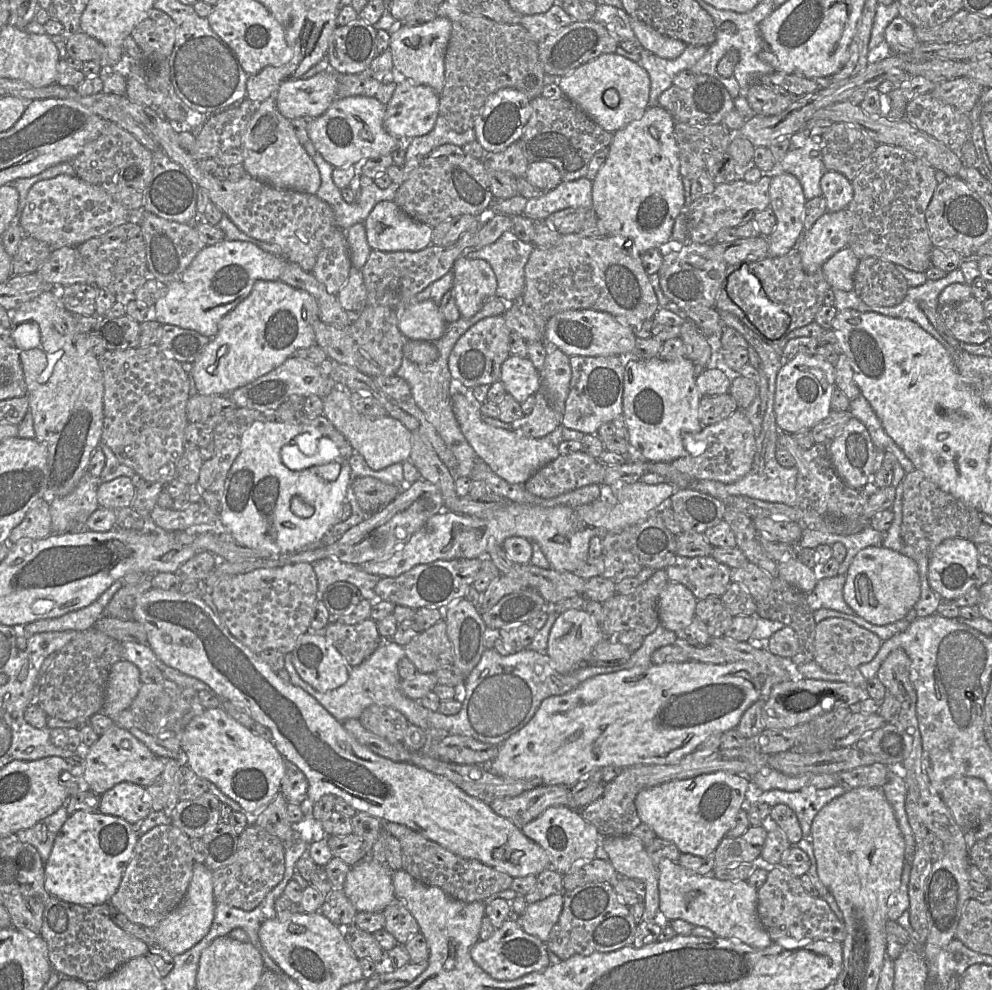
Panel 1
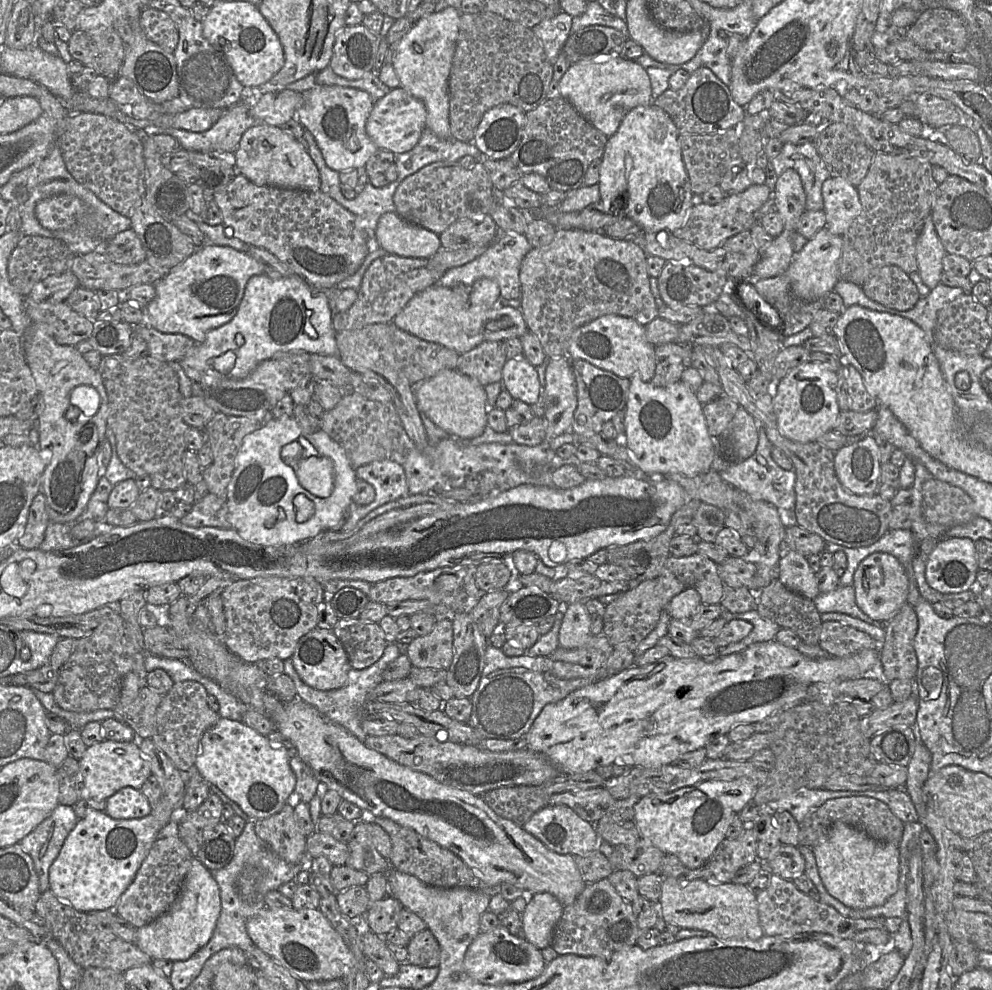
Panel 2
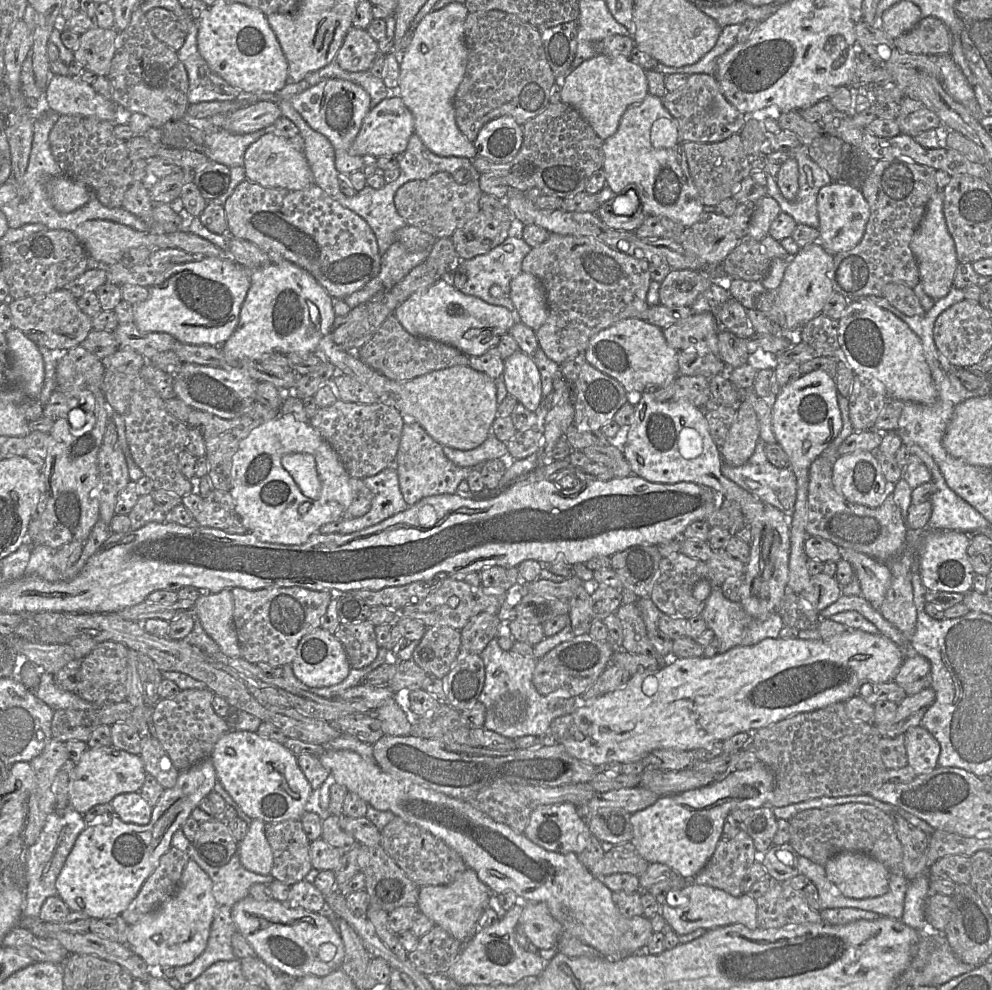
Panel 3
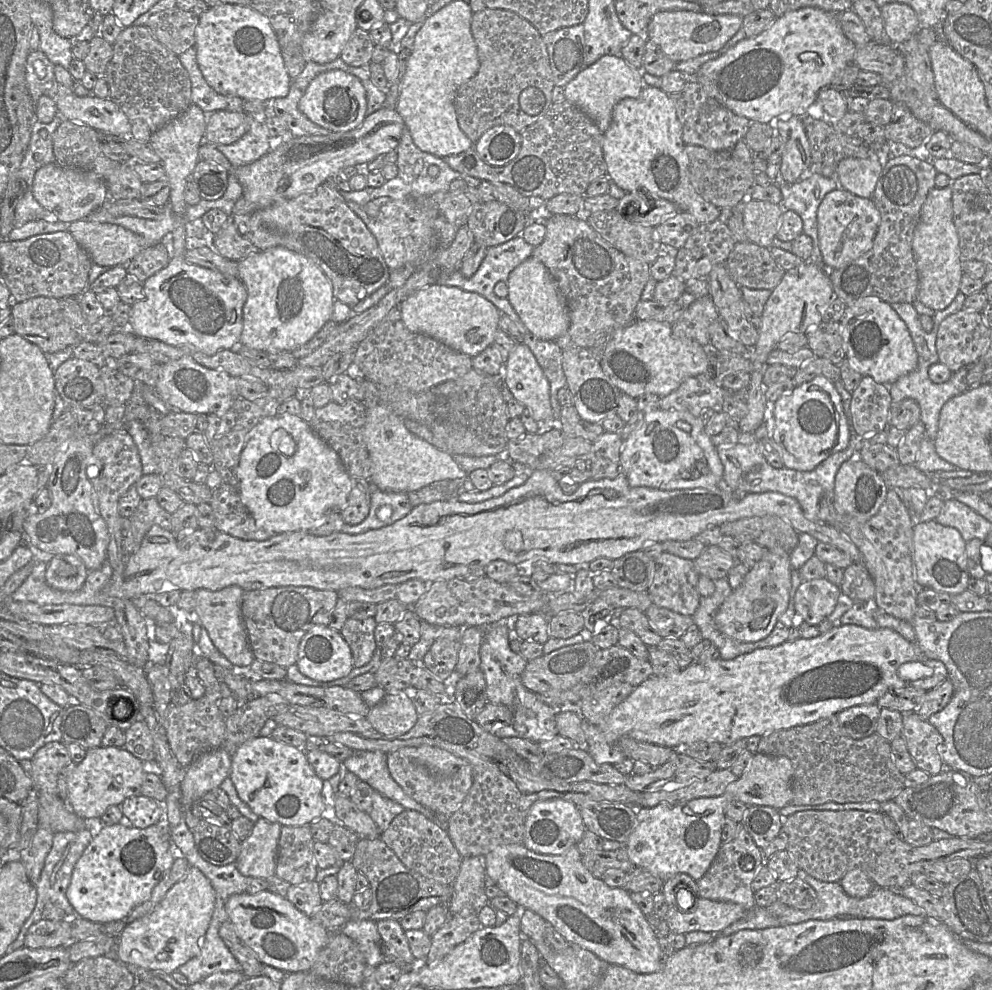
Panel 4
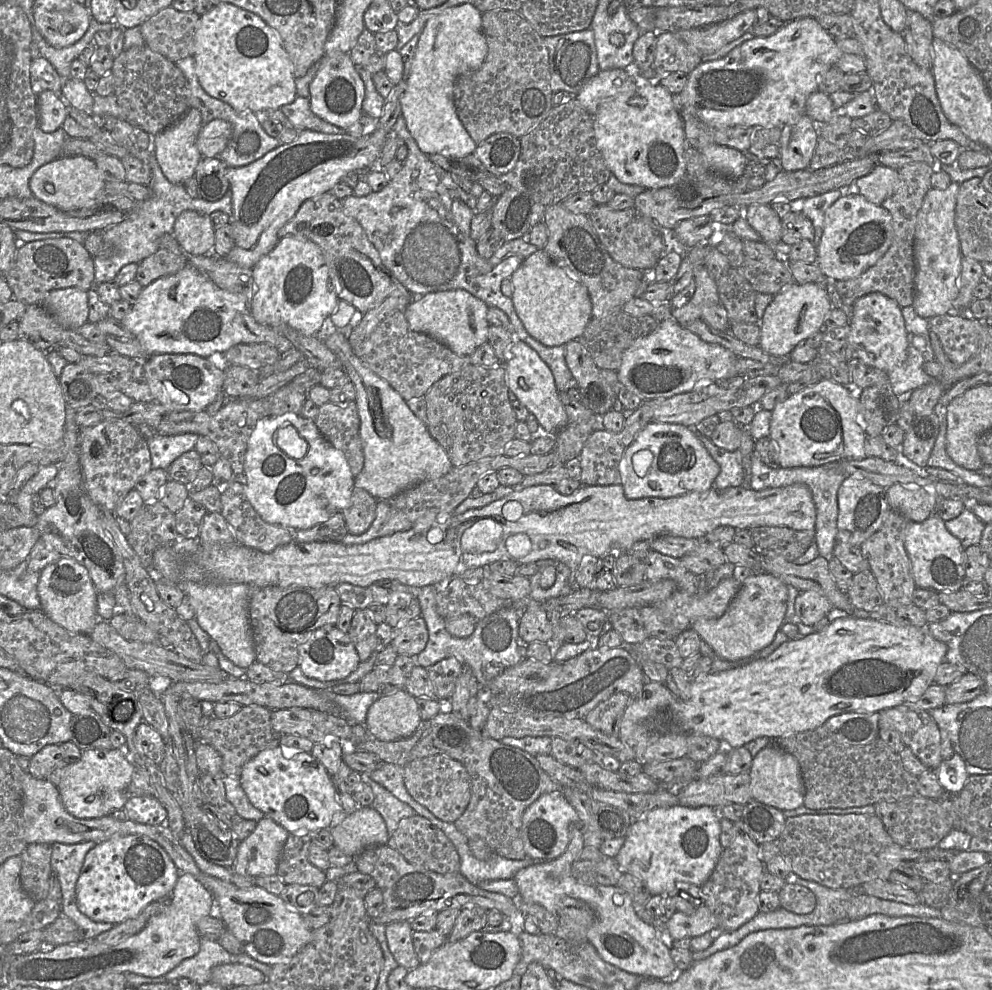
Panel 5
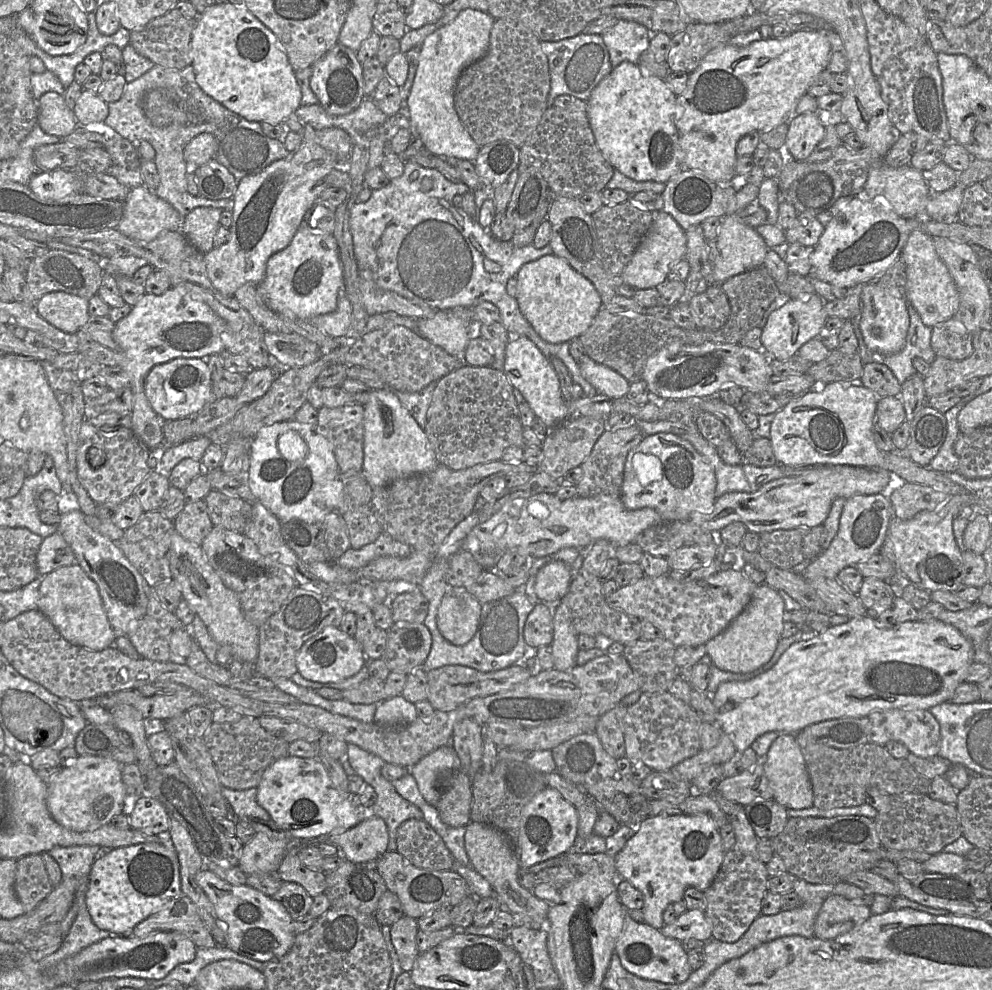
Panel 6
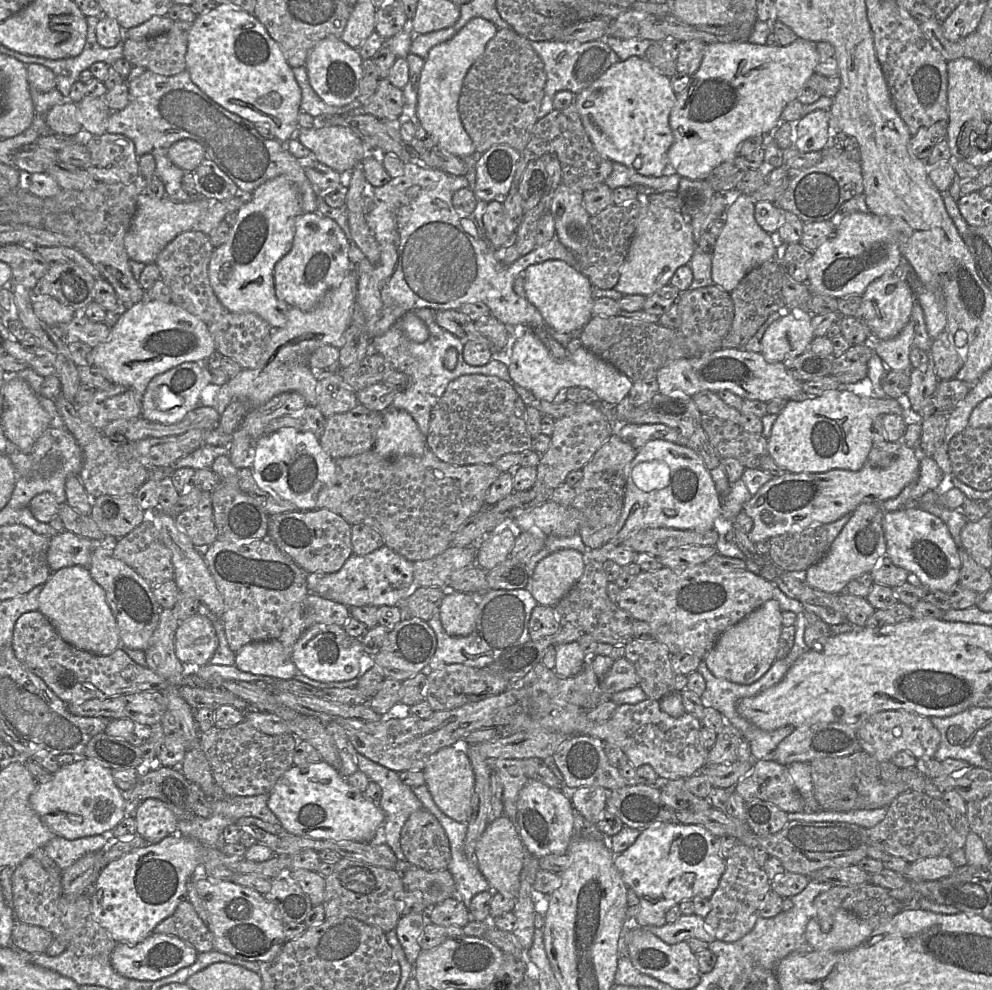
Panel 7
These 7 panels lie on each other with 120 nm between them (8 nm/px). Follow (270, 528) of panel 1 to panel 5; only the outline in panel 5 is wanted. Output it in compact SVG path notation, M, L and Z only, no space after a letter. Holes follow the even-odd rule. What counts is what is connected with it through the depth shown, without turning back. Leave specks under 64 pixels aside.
M294 413L265 417L257 422L247 444L244 476L245 494L261 518L267 523L280 525L291 531L312 528L327 521L333 514L342 512L350 505L355 479L344 454L319 432L315 421ZM284 427L295 428L307 442L308 451L303 458L290 458L276 445L276 434Z

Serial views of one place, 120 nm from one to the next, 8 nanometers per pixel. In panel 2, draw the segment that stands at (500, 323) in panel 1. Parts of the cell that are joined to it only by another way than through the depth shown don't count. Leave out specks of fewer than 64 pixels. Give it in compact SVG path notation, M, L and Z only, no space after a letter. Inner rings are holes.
M484 341L459 356L457 370L485 386L502 380L506 361L503 341Z

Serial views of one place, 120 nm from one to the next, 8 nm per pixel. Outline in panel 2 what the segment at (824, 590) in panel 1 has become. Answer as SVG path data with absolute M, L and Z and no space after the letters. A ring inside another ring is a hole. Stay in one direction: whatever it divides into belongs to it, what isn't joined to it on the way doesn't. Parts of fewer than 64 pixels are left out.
M839 586L837 589L831 592L820 593L813 600L813 602L820 614L829 612L844 613L852 617L861 619L862 621L869 624L886 624L874 621L858 607L853 586Z

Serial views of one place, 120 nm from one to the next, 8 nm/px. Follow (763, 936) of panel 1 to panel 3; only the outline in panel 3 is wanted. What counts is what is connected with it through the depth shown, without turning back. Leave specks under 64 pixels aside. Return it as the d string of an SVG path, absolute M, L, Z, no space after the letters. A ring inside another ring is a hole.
M693 882L680 889L679 893L688 898L686 906L674 907L667 902L660 905L661 915L679 936L691 933L699 928L710 930L732 924L743 924L751 930L758 927L757 902L749 893L735 897L723 890Z

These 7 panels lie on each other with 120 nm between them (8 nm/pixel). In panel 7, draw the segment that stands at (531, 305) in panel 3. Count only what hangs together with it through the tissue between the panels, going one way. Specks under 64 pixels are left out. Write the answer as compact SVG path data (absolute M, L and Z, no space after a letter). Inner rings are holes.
M562 260L533 264L524 271L525 298L537 308L545 322L559 333L582 330L590 321L594 297L592 284L578 269Z

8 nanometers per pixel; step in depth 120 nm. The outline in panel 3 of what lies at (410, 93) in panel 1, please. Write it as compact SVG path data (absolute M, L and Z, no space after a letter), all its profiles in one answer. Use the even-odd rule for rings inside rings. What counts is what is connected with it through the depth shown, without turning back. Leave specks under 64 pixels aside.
M399 95L387 97L370 109L365 116L349 153L364 157L365 165L369 158L396 156L406 150L409 139L414 133L414 117L402 98Z

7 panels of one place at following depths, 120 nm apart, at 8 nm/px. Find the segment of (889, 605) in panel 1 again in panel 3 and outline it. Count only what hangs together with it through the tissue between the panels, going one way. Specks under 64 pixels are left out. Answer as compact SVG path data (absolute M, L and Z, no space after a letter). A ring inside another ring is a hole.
M839 547L839 552L842 559L853 567L854 574L860 584L861 596L873 608L880 610L891 581L888 566L866 554L849 548Z

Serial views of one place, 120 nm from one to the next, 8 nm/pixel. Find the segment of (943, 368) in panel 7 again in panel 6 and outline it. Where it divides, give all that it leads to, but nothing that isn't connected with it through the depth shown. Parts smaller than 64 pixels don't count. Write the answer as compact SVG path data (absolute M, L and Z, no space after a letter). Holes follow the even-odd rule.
M953 317L932 328L931 346L937 356L962 361L973 353L973 334Z

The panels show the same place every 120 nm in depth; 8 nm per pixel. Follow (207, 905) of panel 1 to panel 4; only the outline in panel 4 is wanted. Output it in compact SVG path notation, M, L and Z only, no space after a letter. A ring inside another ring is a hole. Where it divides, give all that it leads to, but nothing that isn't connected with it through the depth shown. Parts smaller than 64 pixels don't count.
M190 866L185 876L172 886L150 913L125 926L118 936L113 955L125 965L171 974L200 953L215 899L215 890L209 879L198 868Z

